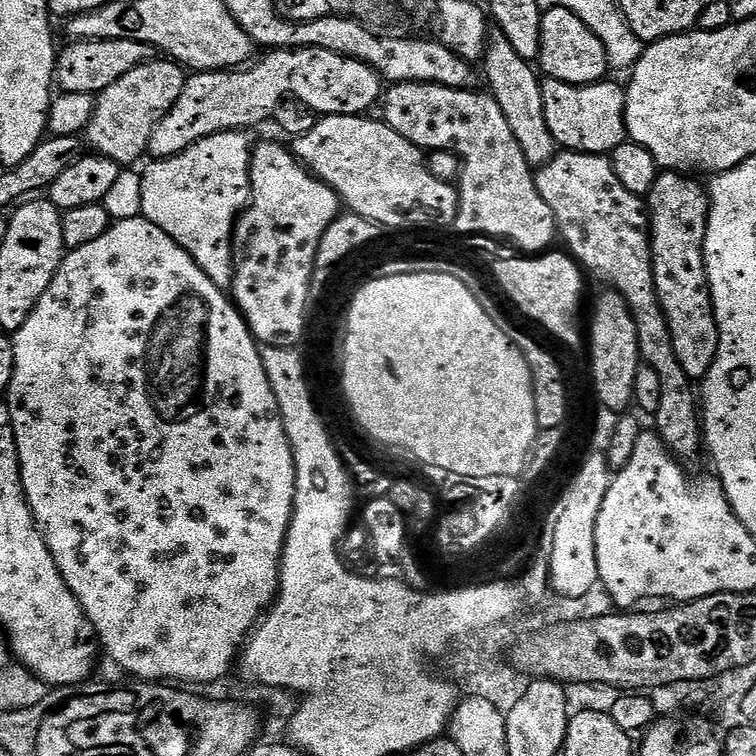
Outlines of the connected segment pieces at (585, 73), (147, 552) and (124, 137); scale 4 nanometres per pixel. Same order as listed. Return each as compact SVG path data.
M549 8L544 12L538 64L542 72L544 67L545 77L567 84L598 84L610 72L602 42L578 14L565 8Z
M138 215L129 220L115 221L112 227L106 230L106 234L102 234L102 238L98 238L86 246L73 248L65 255L46 294L42 294L42 298L34 306L30 318L26 318L24 325L12 336L12 345L14 346L14 378L8 387L6 399L14 426L14 438L20 459L24 493L28 499L32 517L39 524L40 533L44 535L46 546L54 558L54 566L58 566L66 586L70 586L70 590L78 598L86 618L92 624L92 629L96 631L103 651L105 648L112 655L109 657L117 669L124 671L125 668L130 675L137 676L135 679L140 682L179 682L184 686L196 686L192 684L212 684L215 680L222 679L231 668L234 668L250 633L271 608L272 601L276 599L276 594L280 590L280 557L284 554L284 543L288 537L288 527L292 521L294 498L296 497L296 463L288 435L284 429L284 419L280 416L276 395L264 369L260 348L252 337L248 323L240 315L239 308L226 295L225 289L214 286L214 282L210 282L210 278L206 278L206 274L197 266L194 258L190 258L190 254L186 254L186 250L182 250L182 246L178 246L178 242L174 242L174 238L170 238L170 234L158 230L158 226L154 226L154 222L145 220L143 215Z
M153 58L142 66L134 66L130 74L122 74L114 86L106 86L106 90L95 97L96 109L86 129L86 140L91 151L121 166L135 165L135 160L148 151L154 126L158 126L174 102L178 102L178 94L182 94L185 79L185 69L175 60Z

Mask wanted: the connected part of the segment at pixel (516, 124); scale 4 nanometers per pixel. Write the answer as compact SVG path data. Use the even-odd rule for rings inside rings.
M498 30L489 31L488 46L484 49L482 57L482 76L488 79L487 91L498 102L502 114L506 114L506 123L510 130L514 130L514 138L518 138L518 146L522 146L522 154L526 162L532 165L533 169L538 169L546 162L550 162L558 151L558 145L554 134L550 134L550 126L546 126L546 106L542 106L542 80L537 69L529 61L522 58L522 54L514 51L514 46L510 46L510 41L506 39L506 34Z

